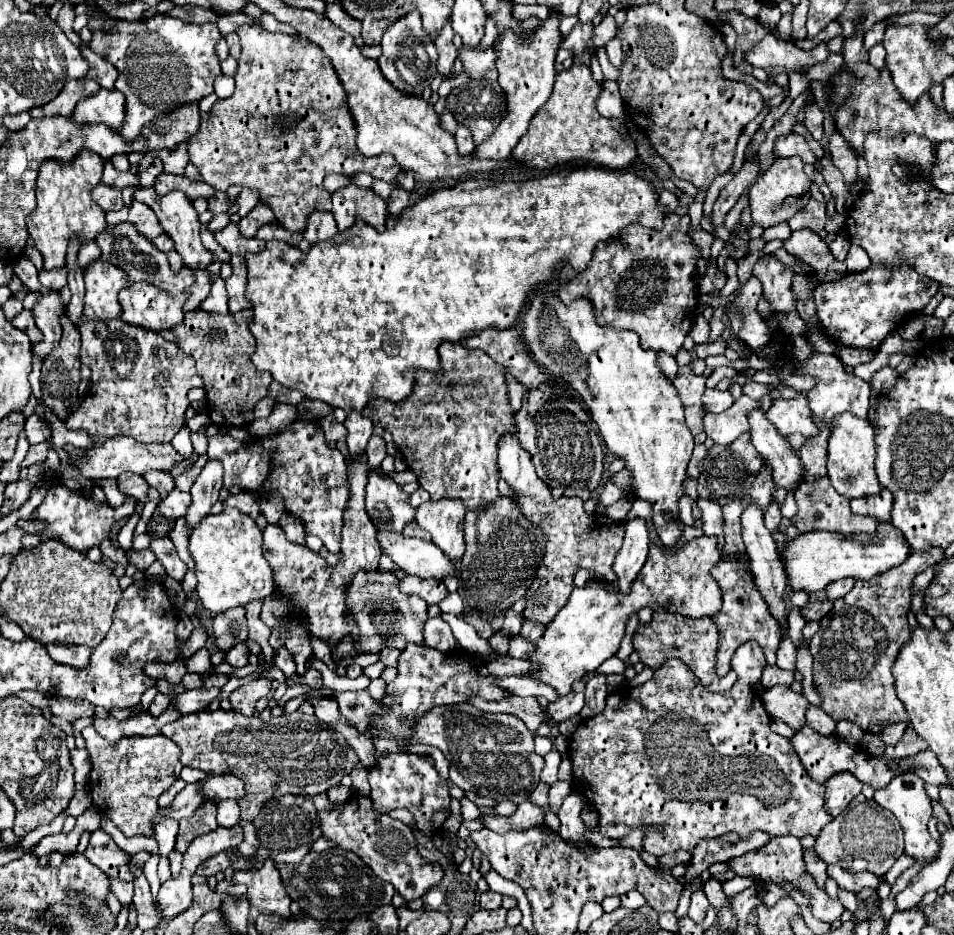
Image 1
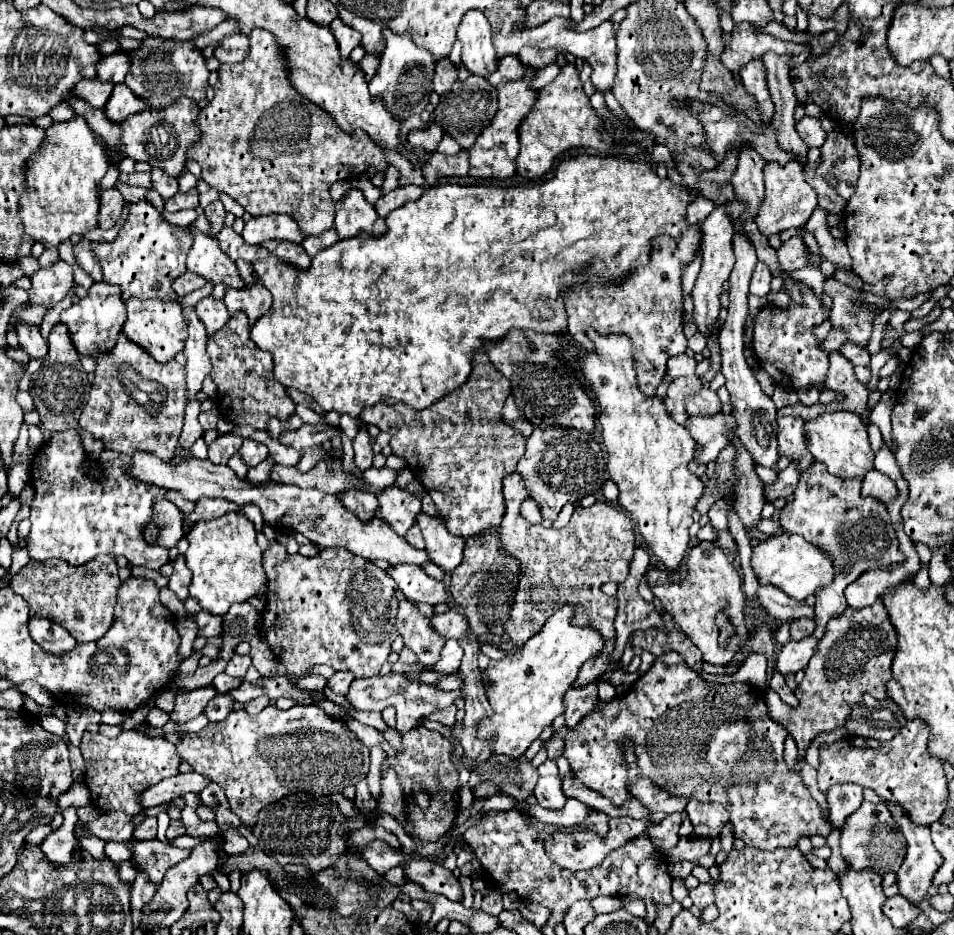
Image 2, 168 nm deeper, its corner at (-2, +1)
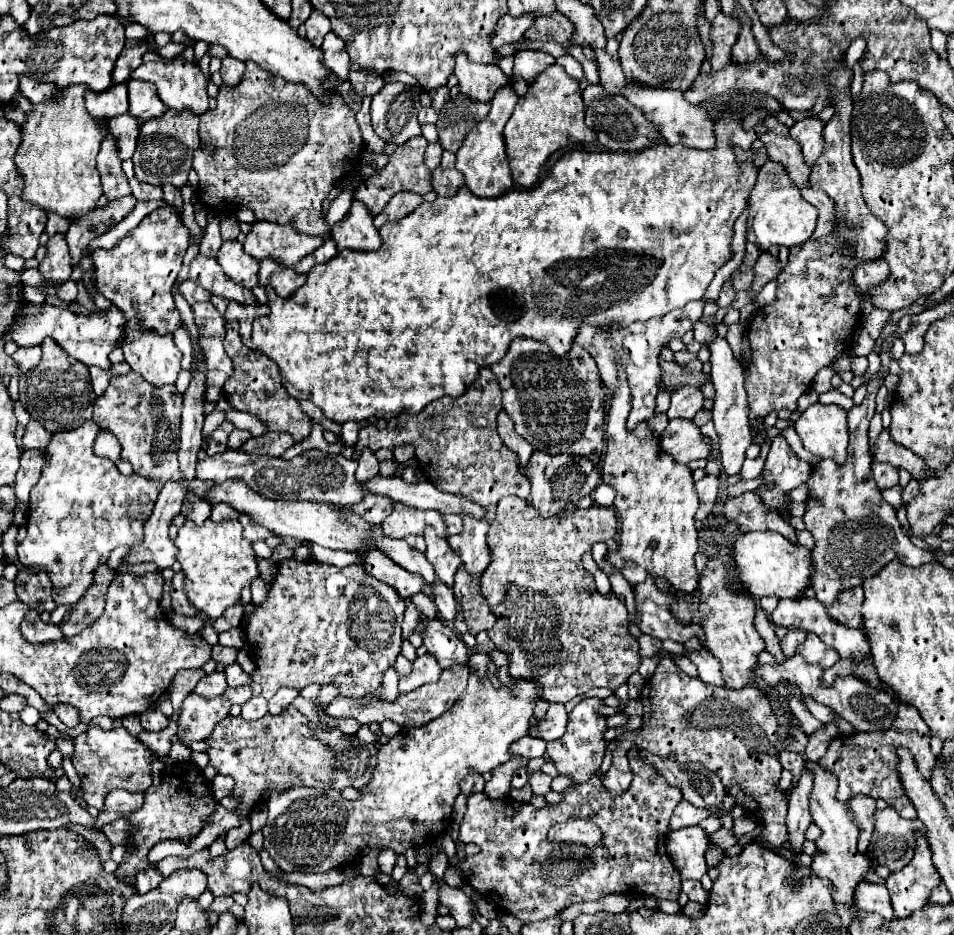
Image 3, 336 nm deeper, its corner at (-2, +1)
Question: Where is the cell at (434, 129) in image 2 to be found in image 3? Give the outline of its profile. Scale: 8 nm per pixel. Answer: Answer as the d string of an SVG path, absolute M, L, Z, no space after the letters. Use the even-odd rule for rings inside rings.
M428 144L426 148L426 156L424 156L424 162L430 170L434 170L438 164L440 164L440 156L442 156L442 150L440 150L440 144Z

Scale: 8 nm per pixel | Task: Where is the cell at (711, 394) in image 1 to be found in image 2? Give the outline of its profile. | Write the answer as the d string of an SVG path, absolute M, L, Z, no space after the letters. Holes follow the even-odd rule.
M702 388L686 400L686 410L690 416L712 416L722 412L722 402L714 390Z

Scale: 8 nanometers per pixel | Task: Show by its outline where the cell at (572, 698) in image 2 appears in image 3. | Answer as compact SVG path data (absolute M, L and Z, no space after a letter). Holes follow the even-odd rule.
M550 704L548 714L538 722L538 726L532 726L528 730L528 734L532 738L542 738L544 742L556 740L556 738L560 738L564 734L566 720L568 720L568 714L566 714L564 706L562 704Z

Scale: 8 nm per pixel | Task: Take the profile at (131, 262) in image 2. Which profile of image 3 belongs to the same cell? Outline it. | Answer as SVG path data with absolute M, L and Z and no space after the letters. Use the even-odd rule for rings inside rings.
M162 206L142 218L142 222L130 230L112 250L96 248L94 258L94 286L96 292L118 306L126 322L140 322L142 330L156 330L158 334L172 334L181 326L180 314L170 294L172 284L182 268L190 232L184 226L180 214L172 206Z

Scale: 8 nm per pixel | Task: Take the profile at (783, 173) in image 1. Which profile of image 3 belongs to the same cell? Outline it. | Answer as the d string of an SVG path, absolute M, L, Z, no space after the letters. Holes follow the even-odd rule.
M766 162L758 170L756 184L748 198L748 226L746 226L746 240L756 244L760 252L768 252L770 246L802 246L816 228L818 210L806 202L800 190L792 184L786 170L776 162Z

